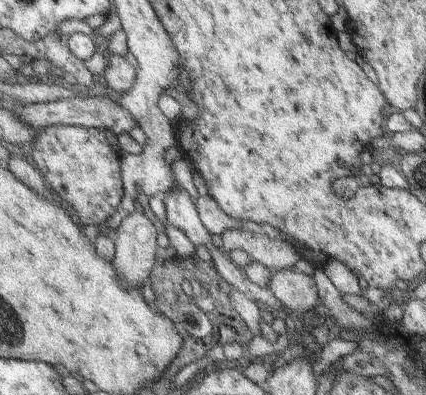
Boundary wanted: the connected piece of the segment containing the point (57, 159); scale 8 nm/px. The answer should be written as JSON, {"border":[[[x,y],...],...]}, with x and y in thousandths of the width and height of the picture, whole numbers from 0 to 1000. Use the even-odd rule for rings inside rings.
{"border":[[[122,316],[89,337],[73,392],[131,489],[138,489],[148,509],[157,511],[181,537],[185,554],[200,570],[242,570],[289,519],[293,468],[284,405],[298,395],[286,382],[265,377],[251,354],[246,329],[232,322]]]}

